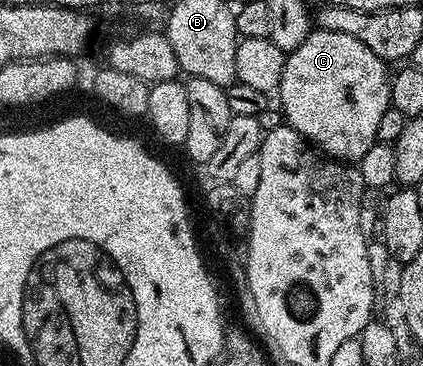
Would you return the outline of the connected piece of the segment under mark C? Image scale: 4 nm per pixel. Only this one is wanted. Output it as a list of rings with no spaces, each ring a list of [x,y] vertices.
[[[311,29],[308,40],[300,44],[293,52],[286,55],[284,72],[278,85],[277,97],[282,97],[282,110],[286,113],[285,121],[299,136],[306,139],[311,147],[317,148],[323,155],[331,159],[356,164],[378,141],[376,128],[384,112],[391,109],[390,83],[391,71],[372,48],[360,44],[352,36],[344,36],[344,32],[328,32]]]

